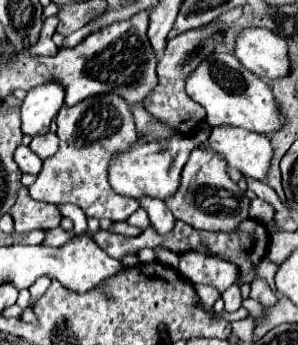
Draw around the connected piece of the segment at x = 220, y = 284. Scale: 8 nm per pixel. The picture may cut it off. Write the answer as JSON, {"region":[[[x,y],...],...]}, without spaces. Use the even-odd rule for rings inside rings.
{"region":[[[207,257],[207,277],[205,281],[193,281],[215,287],[219,293],[223,293],[231,283],[239,279],[239,269],[231,261],[225,261],[221,257]]]}

